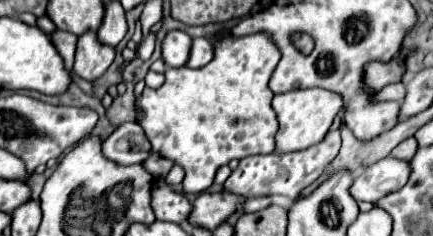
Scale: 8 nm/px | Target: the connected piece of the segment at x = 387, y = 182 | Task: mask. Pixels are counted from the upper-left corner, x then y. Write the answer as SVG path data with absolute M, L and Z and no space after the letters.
M391 156L371 164L365 168L351 184L349 194L355 200L365 200L365 202L377 202L379 198L403 188L403 184L409 178L409 162L395 160Z

